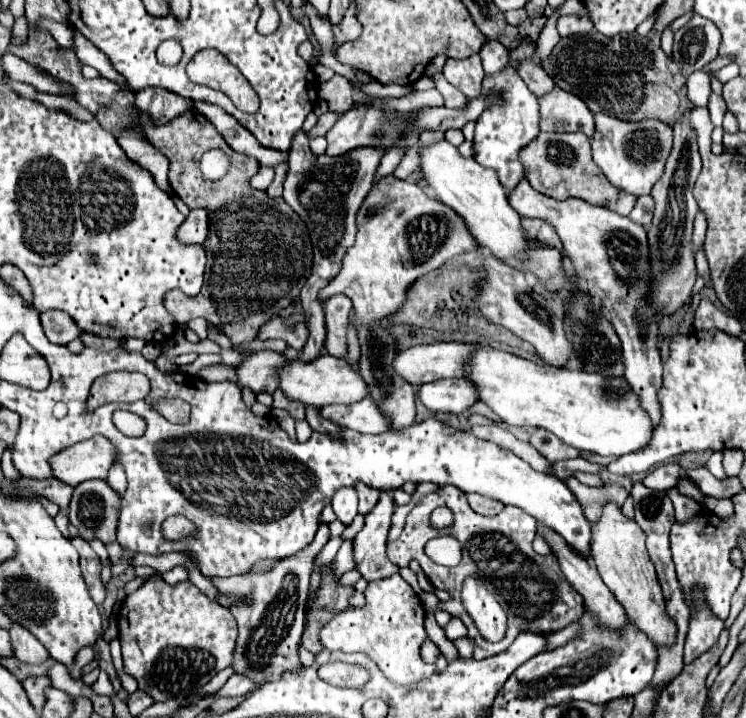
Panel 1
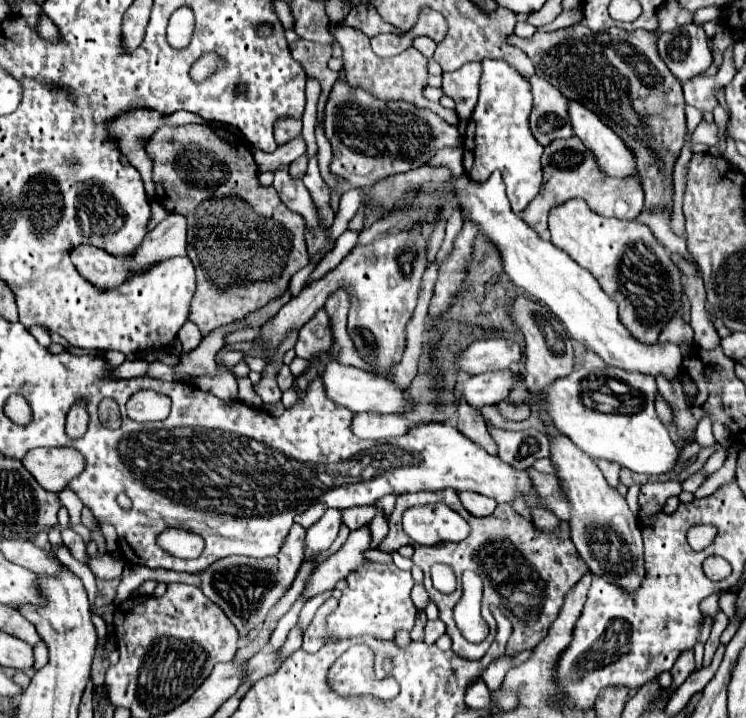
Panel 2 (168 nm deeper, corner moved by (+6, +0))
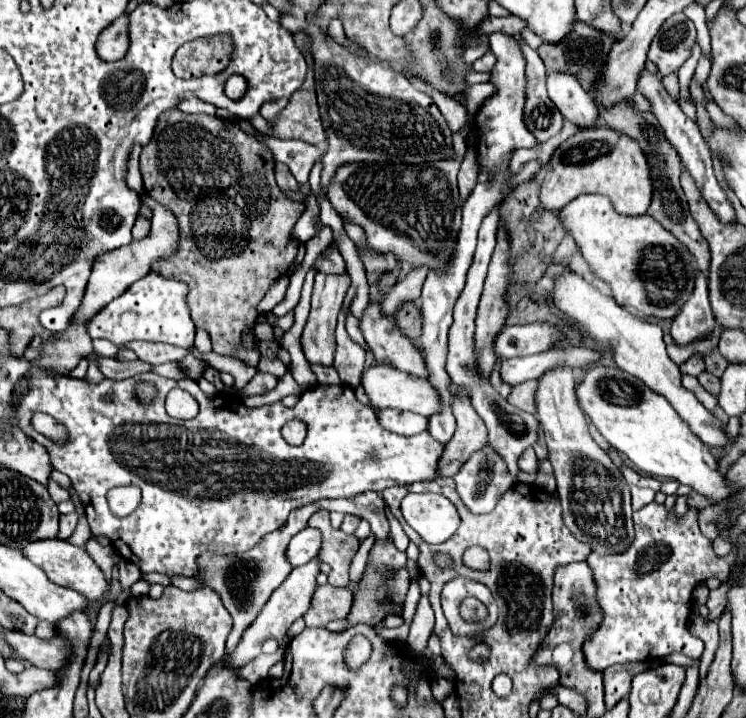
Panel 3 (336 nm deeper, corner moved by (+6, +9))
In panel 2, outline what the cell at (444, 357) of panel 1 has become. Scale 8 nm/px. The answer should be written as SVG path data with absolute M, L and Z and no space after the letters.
M489 338L471 344L457 356L457 366L463 374L475 376L489 370L503 370L521 362L521 346L505 338Z

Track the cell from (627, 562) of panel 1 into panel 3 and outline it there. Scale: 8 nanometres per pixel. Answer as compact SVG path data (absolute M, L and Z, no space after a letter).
M555 367L545 371L539 379L537 379L537 391L535 391L535 407L537 407L537 419L541 423L541 429L545 433L545 441L547 441L547 449L549 449L549 461L553 463L555 469L555 479L557 479L557 495L559 501L563 505L563 521L569 527L569 531L583 543L587 543L591 547L591 551L599 553L599 555L615 555L615 553L623 553L629 549L629 545L633 543L633 535L635 535L635 527L633 527L633 519L631 519L631 495L629 495L629 485L625 481L625 477L621 475L621 471L613 465L613 461L609 459L609 455L605 451L601 451L591 433L589 433L589 423L583 415L583 411L577 405L575 399L575 377L573 377L573 369L571 367Z

